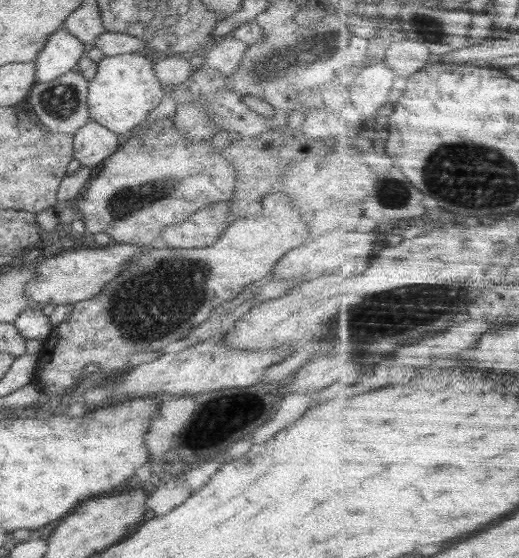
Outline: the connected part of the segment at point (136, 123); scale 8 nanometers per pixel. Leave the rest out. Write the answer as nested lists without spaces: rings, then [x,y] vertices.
[[[149,53],[104,56],[98,62],[96,76],[88,84],[88,114],[95,123],[108,128],[118,137],[127,131],[136,132],[145,125],[146,117],[159,105],[164,94]]]

